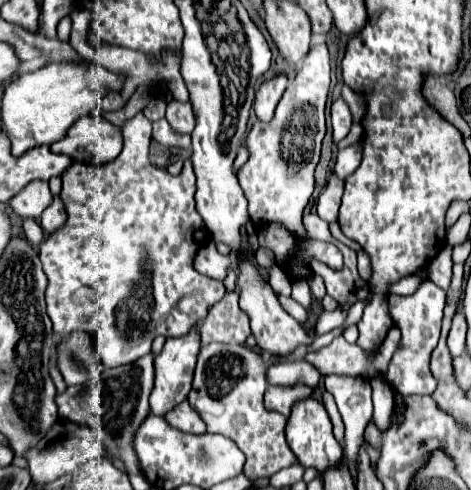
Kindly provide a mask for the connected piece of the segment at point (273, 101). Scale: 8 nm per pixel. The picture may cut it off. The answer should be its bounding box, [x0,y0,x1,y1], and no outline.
[254,74,286,122]

